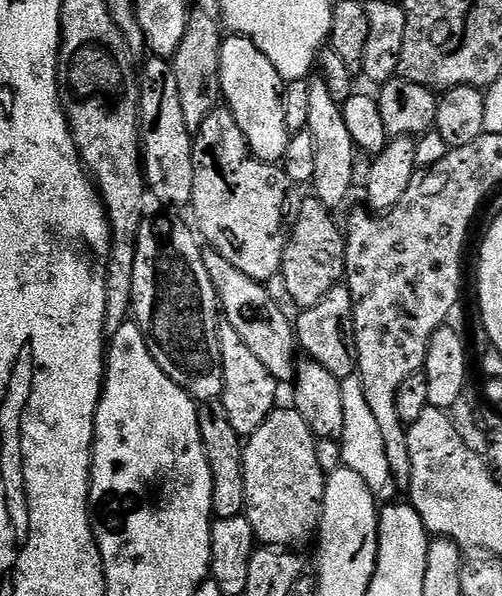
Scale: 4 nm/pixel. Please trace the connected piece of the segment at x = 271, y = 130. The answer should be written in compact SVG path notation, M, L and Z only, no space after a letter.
M228 35L221 46L219 86L222 99L230 108L233 118L237 118L237 126L241 126L241 134L245 134L251 152L265 164L278 165L287 155L293 134L285 126L285 82L277 74L273 62L269 62L269 58L257 50L249 37Z

